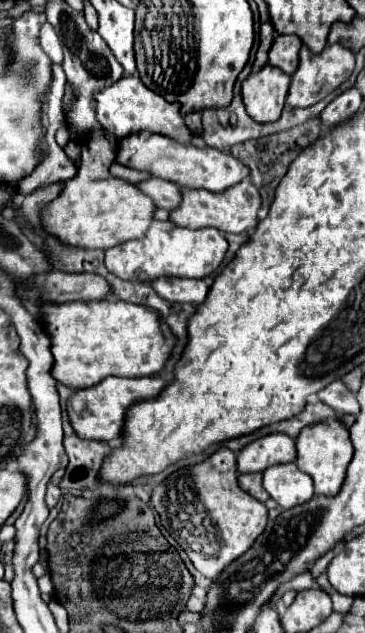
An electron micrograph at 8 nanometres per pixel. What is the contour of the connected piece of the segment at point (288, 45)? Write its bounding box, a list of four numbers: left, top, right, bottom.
[269,34,301,74]

